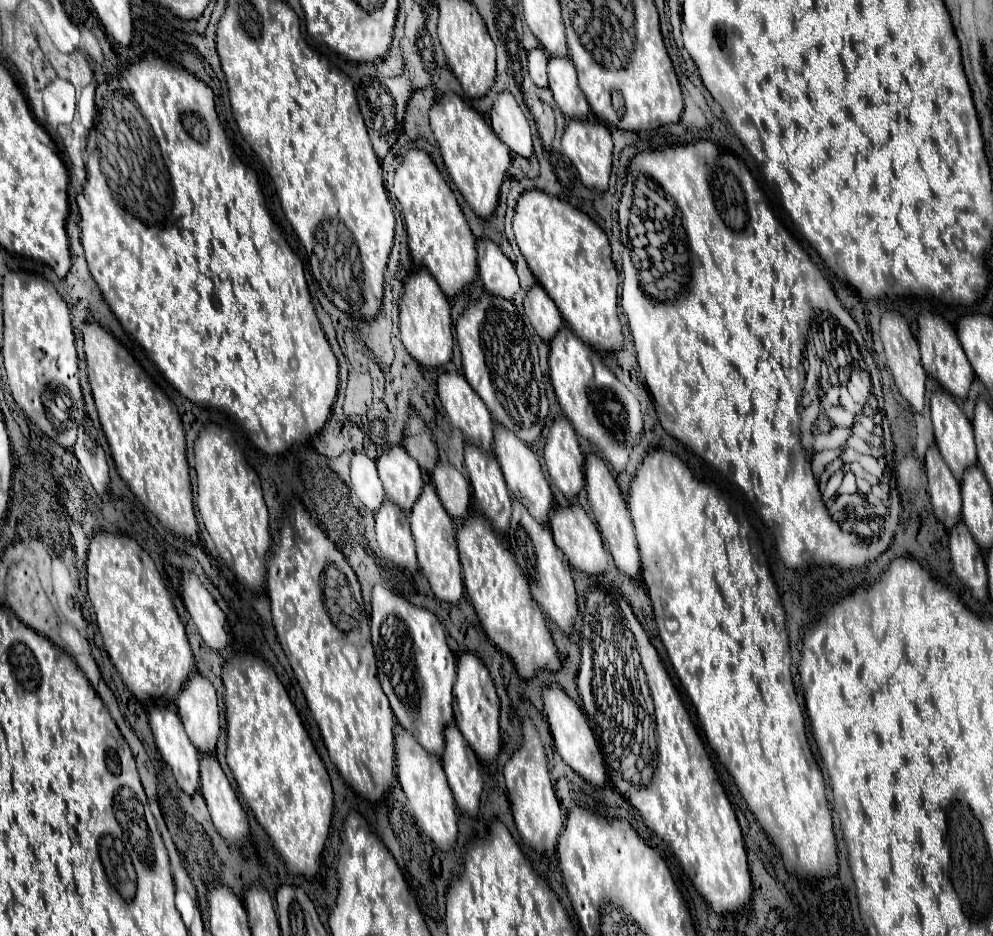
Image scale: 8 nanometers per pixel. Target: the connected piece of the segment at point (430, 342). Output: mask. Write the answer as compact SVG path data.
M427 267L413 271L403 283L403 299L399 305L399 329L401 341L409 355L423 367L439 367L451 361L453 355L453 333L451 333L451 307L437 285L435 277L427 273Z

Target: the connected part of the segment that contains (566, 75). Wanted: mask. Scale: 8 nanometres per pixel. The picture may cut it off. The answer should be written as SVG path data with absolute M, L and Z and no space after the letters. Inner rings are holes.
M569 57L549 59L549 87L565 117L587 119L589 105L577 83L577 71Z

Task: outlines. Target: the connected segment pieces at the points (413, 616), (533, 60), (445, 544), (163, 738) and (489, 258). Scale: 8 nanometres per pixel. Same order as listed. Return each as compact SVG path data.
M377 585L371 601L371 639L377 653L379 679L385 695L389 697L391 709L401 727L405 727L417 741L433 755L443 753L443 727L453 721L453 683L457 677L457 661L445 641L445 629L441 621L427 609L415 607L403 597Z
M539 47L529 51L529 75L537 87L547 87L547 55Z
M433 485L423 487L423 493L419 495L419 499L415 501L415 505L409 513L409 521L411 521L413 539L417 545L419 569L429 579L433 593L437 595L437 599L441 599L445 603L451 603L451 605L457 603L463 597L465 587L463 587L463 577L461 577L461 561L457 555L455 529L453 529L453 521L447 515L443 503L439 501Z
M153 705L149 709L149 723L157 749L171 767L179 787L187 795L195 795L199 789L199 751L189 741L175 707Z
M491 239L477 241L479 251L479 275L489 293L499 293L501 297L513 299L519 291L519 277L513 263L505 257L501 247Z

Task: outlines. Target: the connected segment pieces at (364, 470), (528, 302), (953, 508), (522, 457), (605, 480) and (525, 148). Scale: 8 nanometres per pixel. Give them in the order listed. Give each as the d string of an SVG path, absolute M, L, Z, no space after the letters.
M355 453L351 459L351 491L373 513L385 501L385 491L377 475L375 461L369 459L365 453Z
M535 283L525 293L523 305L525 305L525 315L529 317L531 325L535 327L541 339L551 341L551 337L555 337L555 333L563 327L563 317L557 305L551 301L547 291L539 283Z
M931 445L925 453L925 467L929 479L931 505L939 521L945 523L947 529L961 519L961 485L951 475L951 469L941 457L937 445Z
M495 421L493 453L495 453L497 461L501 463L501 469L503 469L503 475L505 475L505 481L507 481L507 487L511 489L511 493L529 509L529 513L537 521L547 523L549 511L553 509L553 493L551 493L551 487L549 487L549 483L541 471L537 455L527 447L527 443L523 443L519 437L515 437L515 433L505 429L497 421Z
M587 453L587 457L585 457L585 491L589 495L591 509L595 513L597 523L599 523L601 535L607 541L607 547L609 547L613 559L615 559L617 569L637 581L641 565L639 565L639 549L637 549L637 541L635 541L635 531L633 531L633 523L631 523L631 517L629 517L629 509L627 509L627 503L625 503L625 499L621 495L621 489L619 489L615 477L611 475L607 463L595 453Z
M503 91L497 95L495 105L489 115L491 127L497 133L497 137L517 155L531 157L533 145L531 145L531 131L529 123L517 105L515 97L509 91Z

